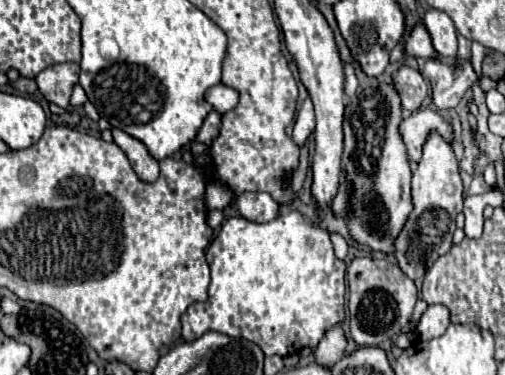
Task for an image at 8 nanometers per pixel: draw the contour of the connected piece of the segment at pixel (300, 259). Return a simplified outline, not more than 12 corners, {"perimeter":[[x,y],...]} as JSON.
{"perimeter":[[297,210],[235,216],[181,316],[265,356],[345,320],[345,264]]}

